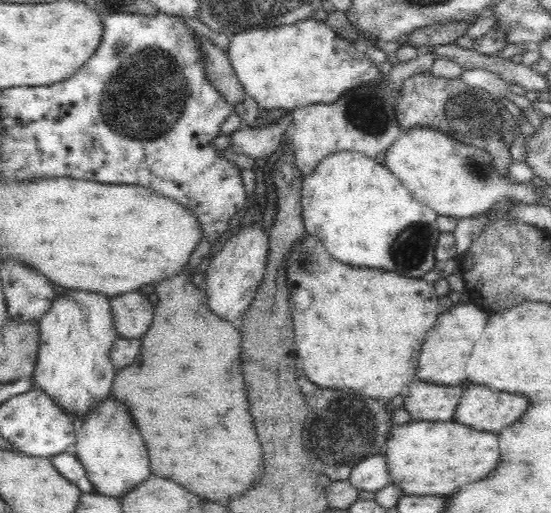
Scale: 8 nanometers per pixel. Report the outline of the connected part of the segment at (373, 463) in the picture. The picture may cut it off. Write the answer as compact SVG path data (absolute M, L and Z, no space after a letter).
M384 454L373 455L356 463L349 473L349 483L357 491L375 492L389 485L389 472L385 467Z

